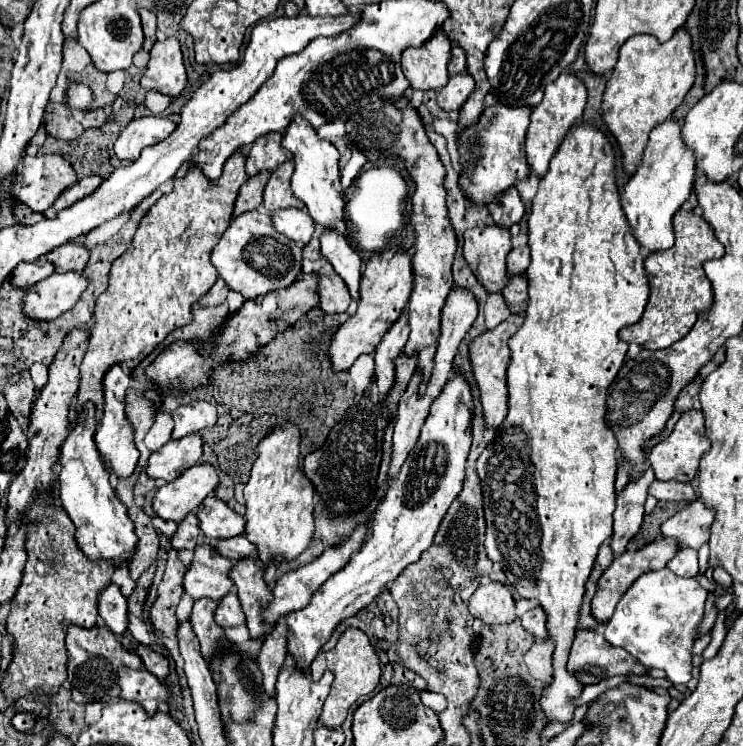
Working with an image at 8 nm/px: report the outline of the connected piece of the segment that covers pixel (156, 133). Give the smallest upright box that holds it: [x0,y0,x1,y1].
[115,117,175,161]

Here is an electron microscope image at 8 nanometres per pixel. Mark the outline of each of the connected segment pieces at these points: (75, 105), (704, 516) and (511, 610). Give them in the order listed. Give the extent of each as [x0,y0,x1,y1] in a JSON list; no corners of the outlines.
[[67,83,93,111],[661,501,715,549],[469,583,515,625]]

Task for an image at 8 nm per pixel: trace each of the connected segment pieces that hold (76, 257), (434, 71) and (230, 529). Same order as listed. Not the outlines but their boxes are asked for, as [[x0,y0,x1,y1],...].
[[45,241,89,273],[401,31,451,91],[197,495,245,539]]

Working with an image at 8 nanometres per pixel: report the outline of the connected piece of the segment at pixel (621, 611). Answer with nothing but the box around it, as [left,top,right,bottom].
[605,567,707,685]

